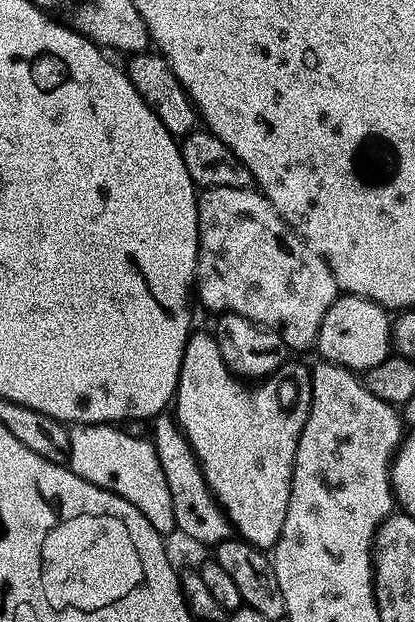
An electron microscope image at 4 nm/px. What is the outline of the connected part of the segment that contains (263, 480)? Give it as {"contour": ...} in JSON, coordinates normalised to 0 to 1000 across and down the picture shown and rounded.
{"contour":[[[460,539],[448,568],[443,569],[443,588],[434,601],[434,614],[429,616],[429,635],[424,638],[424,670],[429,685],[436,688],[448,707],[460,714],[480,749],[487,752],[489,765],[499,772],[499,778],[516,794],[518,802],[530,809],[537,823],[561,844],[561,854],[571,857],[581,867],[593,868],[610,881],[629,881],[634,884],[658,884],[675,871],[675,865],[684,859],[684,838],[694,834],[694,814],[704,807],[704,775],[708,773],[708,751],[713,749],[713,730],[723,717],[723,707],[733,698],[733,688],[742,685],[747,661],[757,646],[757,606],[745,590],[735,592],[728,585],[708,585],[711,582],[692,582],[680,593],[658,605],[648,606],[639,614],[624,616],[622,624],[610,630],[600,616],[586,614],[576,606],[564,603],[540,582],[540,569],[530,569],[530,556],[523,545],[513,539],[477,540]]]}

